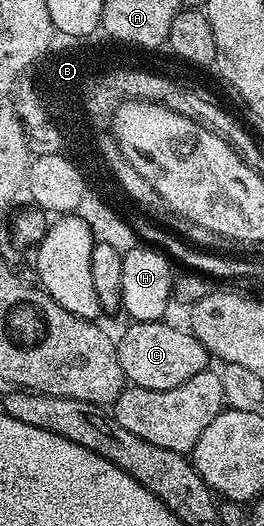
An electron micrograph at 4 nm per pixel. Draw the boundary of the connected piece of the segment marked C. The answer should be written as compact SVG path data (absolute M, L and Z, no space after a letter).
M160 321L157 323L136 323L132 322L131 327L127 327L123 331L123 336L118 336L117 346L119 349L119 364L123 370L123 378L132 387L144 387L145 389L177 389L177 385L181 385L185 381L189 381L189 377L193 377L197 373L208 370L209 356L206 349L201 345L201 341L197 341L197 337L191 334L190 330L174 327L168 321Z

